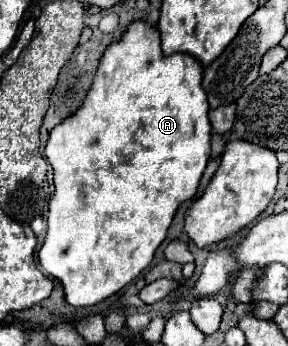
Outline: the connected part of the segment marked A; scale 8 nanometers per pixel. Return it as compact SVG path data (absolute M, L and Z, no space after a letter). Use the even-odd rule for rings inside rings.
M132 22L128 26L128 32L124 32L124 36L110 44L100 60L100 68L96 72L96 78L92 82L92 88L84 100L84 104L78 108L76 114L72 114L70 118L66 118L60 126L56 126L50 134L50 140L46 144L46 158L52 164L54 170L54 198L50 200L50 208L48 208L48 232L44 238L44 244L38 252L40 264L44 268L44 272L48 276L54 276L62 282L64 292L66 292L66 300L68 304L80 308L80 306L94 306L98 302L102 302L104 298L116 294L118 290L122 290L126 284L130 284L154 258L156 248L162 244L162 240L166 238L166 230L178 210L178 206L184 200L190 200L200 184L200 178L206 170L208 158L210 158L210 138L212 138L212 126L208 120L208 100L206 94L202 90L202 66L196 58L188 56L188 54L172 54L172 56L164 56L160 50L160 36L158 30L144 24L144 22Z

